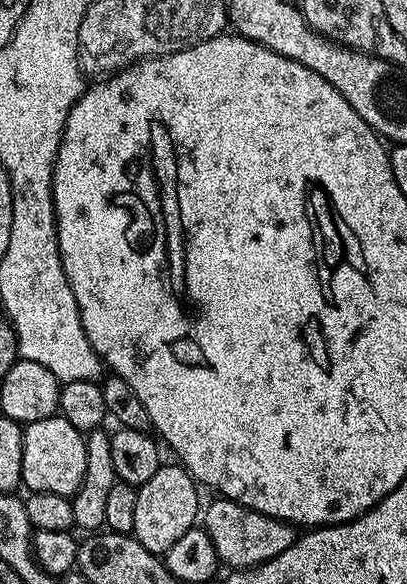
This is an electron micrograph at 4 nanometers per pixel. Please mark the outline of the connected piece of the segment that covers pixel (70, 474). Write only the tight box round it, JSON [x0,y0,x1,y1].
[21,415,86,497]

